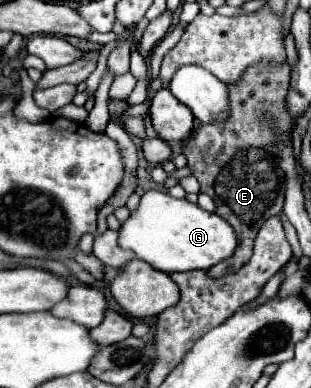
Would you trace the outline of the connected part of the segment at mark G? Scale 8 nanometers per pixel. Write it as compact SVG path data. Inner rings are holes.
M152 189L140 197L140 205L122 223L118 245L134 251L138 259L150 263L154 269L170 273L210 269L230 257L238 241L234 229L216 213L208 213L186 199L176 199L162 189Z

